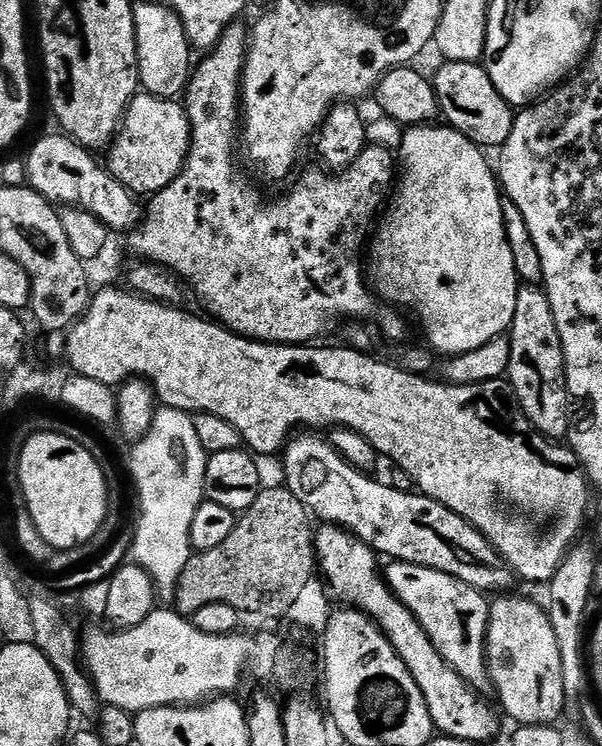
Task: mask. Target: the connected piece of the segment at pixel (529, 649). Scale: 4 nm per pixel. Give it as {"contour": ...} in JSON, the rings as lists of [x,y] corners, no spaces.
{"contour":[[[500,594],[491,601],[488,610],[488,629],[484,635],[484,661],[488,663],[488,679],[491,687],[496,687],[496,696],[500,699],[500,704],[504,707],[504,712],[510,719],[516,720],[517,725],[522,724],[551,724],[557,723],[556,719],[564,712],[564,671],[562,670],[562,654],[558,650],[558,638],[554,634],[554,626],[550,626],[550,618],[543,607],[540,608],[532,600],[527,600],[524,596],[508,596],[512,594]]]}

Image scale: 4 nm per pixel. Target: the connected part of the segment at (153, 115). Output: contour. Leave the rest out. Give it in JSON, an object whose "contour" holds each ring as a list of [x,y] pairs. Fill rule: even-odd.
{"contour":[[[138,94],[128,103],[128,111],[124,113],[120,130],[107,149],[106,167],[113,178],[122,182],[122,186],[129,188],[137,197],[148,198],[161,192],[163,188],[170,186],[170,182],[174,182],[174,178],[178,178],[188,157],[190,145],[192,145],[192,127],[188,121],[188,109],[179,99],[163,100],[160,96]]]}

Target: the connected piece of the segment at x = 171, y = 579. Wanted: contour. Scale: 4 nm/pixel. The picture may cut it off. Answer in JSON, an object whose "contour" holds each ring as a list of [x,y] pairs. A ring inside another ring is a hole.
{"contour":[[[161,407],[155,413],[153,422],[146,435],[131,445],[132,480],[136,483],[136,492],[140,495],[140,521],[136,524],[136,537],[132,540],[131,559],[156,583],[161,601],[168,602],[176,595],[178,578],[186,570],[186,562],[194,554],[190,542],[190,522],[194,520],[194,510],[203,504],[204,479],[209,453],[205,452],[202,442],[198,442],[198,433],[194,431],[192,416],[179,412],[177,408]]]}

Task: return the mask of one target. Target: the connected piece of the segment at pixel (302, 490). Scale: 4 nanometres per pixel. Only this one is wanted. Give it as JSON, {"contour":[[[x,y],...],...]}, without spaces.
{"contour":[[[312,430],[293,435],[282,449],[283,456],[283,483],[317,521],[320,519],[324,524],[335,524],[337,528],[345,528],[357,540],[370,546],[373,552],[381,557],[388,556],[389,561],[400,560],[403,564],[417,564],[430,570],[445,572],[485,594],[500,594],[511,589],[508,587],[511,586],[512,580],[514,581],[514,573],[498,554],[498,550],[494,550],[492,543],[474,525],[466,522],[462,514],[454,514],[454,510],[442,506],[442,502],[416,490],[403,492],[392,487],[391,483],[384,481],[383,484],[382,481],[375,480],[372,474],[355,468],[350,462],[342,459],[323,435]]]}

